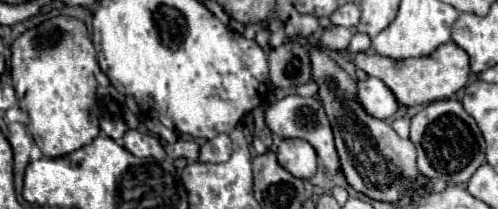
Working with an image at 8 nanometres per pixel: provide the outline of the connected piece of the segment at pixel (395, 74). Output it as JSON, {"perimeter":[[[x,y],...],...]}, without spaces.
{"perimeter":[[[445,43],[441,47],[437,47],[431,55],[427,57],[419,57],[419,59],[389,59],[377,53],[365,53],[359,51],[353,55],[353,63],[357,69],[365,71],[371,77],[381,79],[395,95],[399,105],[405,107],[413,107],[413,105],[425,105],[431,101],[439,101],[439,99],[447,99],[453,93],[457,93],[467,81],[469,81],[469,57],[467,53],[457,47],[455,43]]]}

